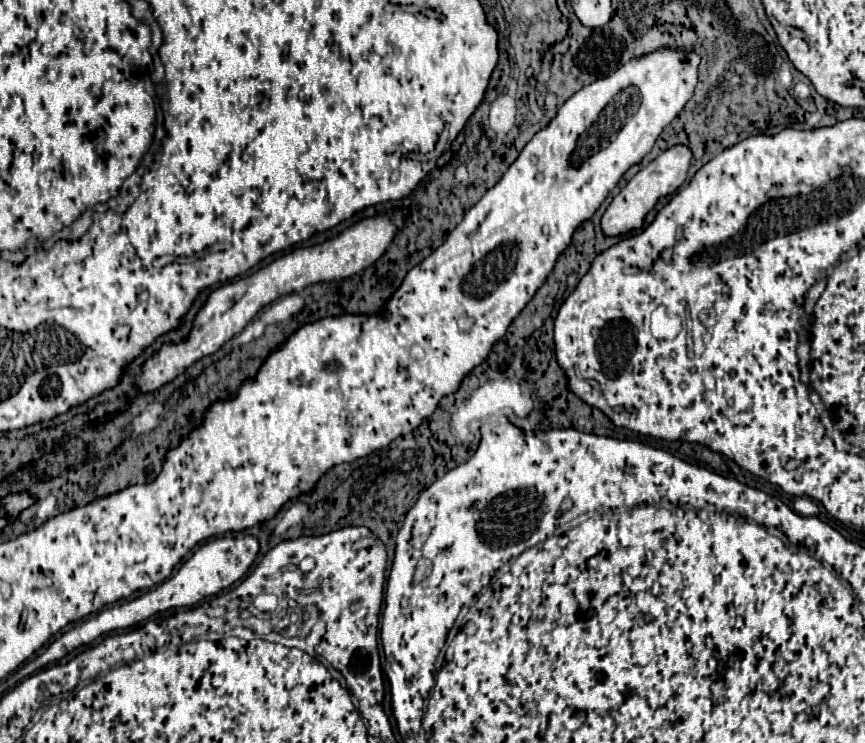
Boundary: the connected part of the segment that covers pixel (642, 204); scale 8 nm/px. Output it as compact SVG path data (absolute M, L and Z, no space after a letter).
M677 144L677 146L667 148L665 152L661 152L653 162L649 162L643 170L639 170L627 182L627 186L613 198L613 202L609 204L609 208L607 208L607 212L603 214L603 220L601 220L603 232L607 236L617 236L617 234L625 234L633 228L641 228L645 214L649 210L653 210L657 200L661 196L673 194L685 182L691 160L693 160L693 152L691 152L689 146L683 146L683 144Z

